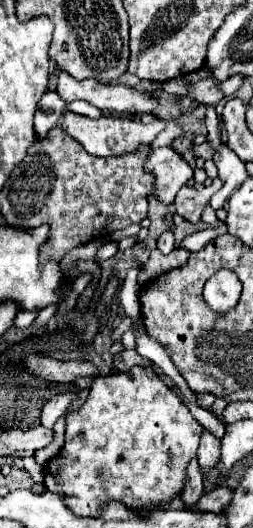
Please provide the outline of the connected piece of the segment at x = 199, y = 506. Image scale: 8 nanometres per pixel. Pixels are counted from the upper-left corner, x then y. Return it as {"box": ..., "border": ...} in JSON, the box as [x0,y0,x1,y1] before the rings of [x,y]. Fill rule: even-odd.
{"box":[191,484,231,512],"border":[[[225,484],[213,488],[211,492],[203,492],[203,496],[197,500],[197,504],[191,506],[191,510],[209,510],[209,512],[221,512],[223,506],[231,500],[231,488],[227,488]]]}

